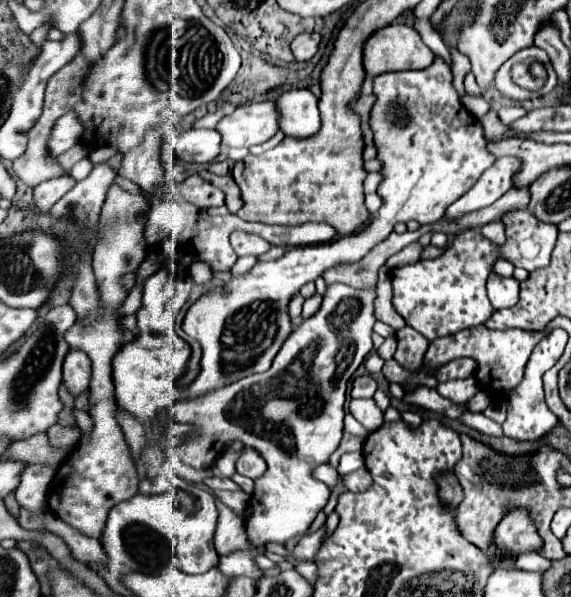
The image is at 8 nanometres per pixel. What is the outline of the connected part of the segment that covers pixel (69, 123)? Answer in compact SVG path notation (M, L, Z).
M68 111L64 117L60 117L52 129L50 141L48 141L48 149L50 155L60 155L66 149L70 149L72 145L78 143L82 135L82 123L76 115L76 111Z

